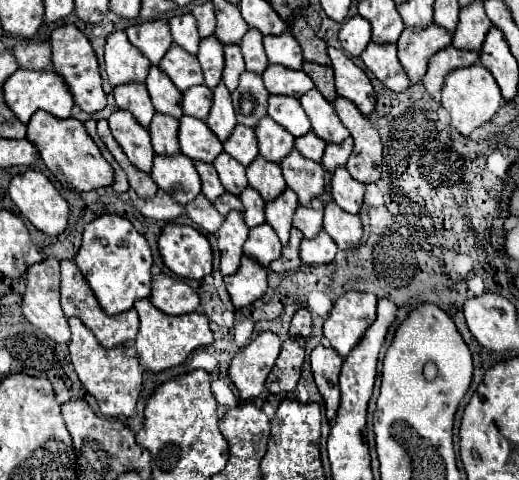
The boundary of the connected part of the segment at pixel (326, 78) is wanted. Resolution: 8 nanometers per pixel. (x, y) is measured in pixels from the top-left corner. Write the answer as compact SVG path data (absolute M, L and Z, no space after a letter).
M304 62L302 70L312 78L314 86L322 92L322 96L328 102L336 100L336 88L334 88L334 72L330 66L322 66L322 64L312 64L312 62Z

